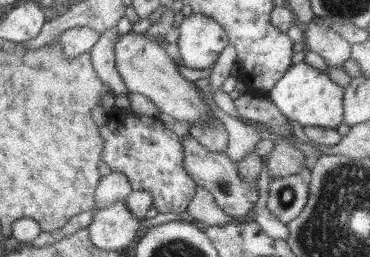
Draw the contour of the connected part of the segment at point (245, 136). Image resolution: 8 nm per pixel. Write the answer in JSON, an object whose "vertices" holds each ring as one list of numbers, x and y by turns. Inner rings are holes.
{"vertices":[[208,88,201,91,212,113,218,116,218,119,223,123,225,130,228,132,226,156,238,163,246,154,253,152,257,148,257,143,261,139,259,126,225,113,225,111,217,107,209,94]]}

